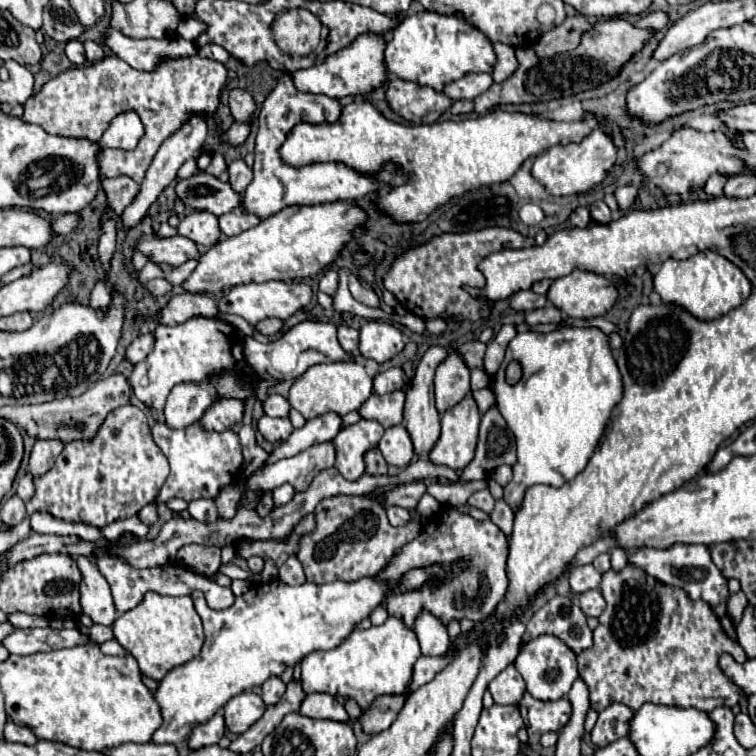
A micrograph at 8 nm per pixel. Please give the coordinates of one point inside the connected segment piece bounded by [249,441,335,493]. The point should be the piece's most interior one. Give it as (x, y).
(299, 471)

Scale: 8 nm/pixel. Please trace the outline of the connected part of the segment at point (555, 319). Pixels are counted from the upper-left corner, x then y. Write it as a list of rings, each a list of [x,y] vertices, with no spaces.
[[[547,303],[543,309],[535,309],[535,311],[525,313],[525,321],[529,325],[537,325],[537,323],[561,323],[563,321],[563,313],[555,305]]]

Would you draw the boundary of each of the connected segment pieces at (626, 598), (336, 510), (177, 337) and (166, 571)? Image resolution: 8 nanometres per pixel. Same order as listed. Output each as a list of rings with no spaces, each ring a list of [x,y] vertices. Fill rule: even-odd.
[[[633,565],[619,573],[607,571],[601,581],[601,593],[607,601],[607,607],[599,617],[599,627],[593,631],[595,643],[577,655],[579,675],[591,691],[593,709],[603,711],[609,707],[609,703],[623,703],[631,711],[639,711],[643,703],[655,703],[711,711],[719,705],[733,707],[743,699],[739,687],[719,669],[719,657],[728,653],[738,663],[744,663],[747,656],[740,645],[727,637],[721,621],[705,601],[691,601],[683,589],[667,587]]]
[[[371,495],[363,497],[329,497],[315,507],[317,527],[299,539],[297,559],[305,569],[305,577],[311,583],[329,583],[335,579],[355,581],[365,575],[377,575],[393,553],[405,543],[413,541],[421,533],[417,521],[409,521],[405,527],[393,527],[387,521],[385,507]]]
[[[193,317],[179,325],[157,325],[153,331],[153,351],[133,367],[129,383],[139,401],[147,407],[163,411],[165,401],[173,385],[181,381],[203,381],[207,375],[233,369],[241,379],[253,383],[255,377],[243,359],[243,337],[241,333],[221,319]]]
[[[35,513],[35,515],[31,515],[31,529],[35,529],[37,533],[51,533],[51,535],[77,535],[83,541],[91,541],[91,545],[95,545],[95,549],[99,549],[99,557],[91,557],[91,561],[99,567],[99,571],[103,573],[103,577],[111,585],[113,601],[115,601],[115,607],[117,607],[119,613],[125,613],[125,611],[137,607],[143,601],[145,593],[149,593],[149,591],[155,591],[159,595],[173,595],[175,597],[175,595],[189,595],[195,589],[199,589],[199,591],[205,593],[207,605],[211,609],[215,609],[215,611],[227,609],[235,601],[235,595],[231,593],[229,587],[221,587],[213,579],[209,579],[205,575],[199,575],[195,571],[189,571],[181,563],[169,563],[169,565],[151,567],[151,569],[135,569],[135,567],[127,565],[127,561],[123,561],[121,557],[115,557],[115,553],[111,553],[111,545],[113,543],[103,537],[103,533],[101,533],[99,527],[87,525],[87,523],[63,521],[63,519],[57,519],[57,517],[49,515],[49,513]]]

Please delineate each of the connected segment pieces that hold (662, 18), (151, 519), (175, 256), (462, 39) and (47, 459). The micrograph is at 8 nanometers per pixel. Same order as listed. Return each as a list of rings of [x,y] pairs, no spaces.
[[[657,11],[657,13],[649,13],[645,17],[633,17],[633,25],[639,27],[639,29],[663,29],[665,25],[669,23],[667,19],[667,13],[663,11]]]
[[[149,503],[149,505],[145,505],[141,511],[139,511],[139,515],[137,515],[145,525],[151,525],[151,523],[155,523],[157,521],[157,507],[155,507],[155,503]]]
[[[157,233],[151,235],[143,235],[137,243],[135,243],[135,251],[145,255],[151,263],[161,265],[161,263],[169,263],[173,267],[183,265],[185,261],[193,259],[199,255],[197,245],[181,235],[175,237],[161,237]]]
[[[421,11],[405,17],[393,31],[385,49],[385,65],[399,79],[417,81],[419,85],[443,91],[443,87],[467,73],[493,73],[497,63],[493,43],[479,33],[461,13],[445,15],[439,11]]]
[[[35,441],[33,451],[29,455],[29,473],[33,477],[41,477],[43,473],[47,473],[47,469],[51,469],[51,465],[55,463],[57,455],[63,451],[63,443],[61,441]]]

